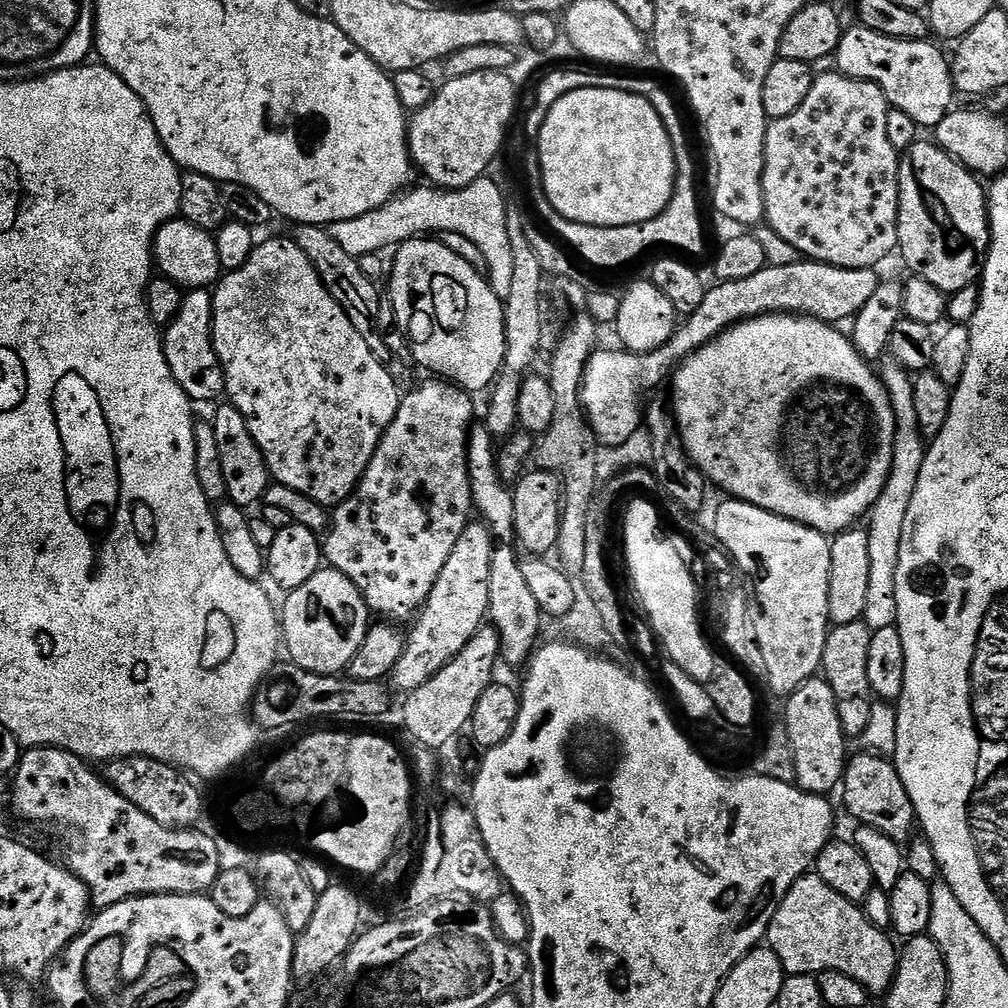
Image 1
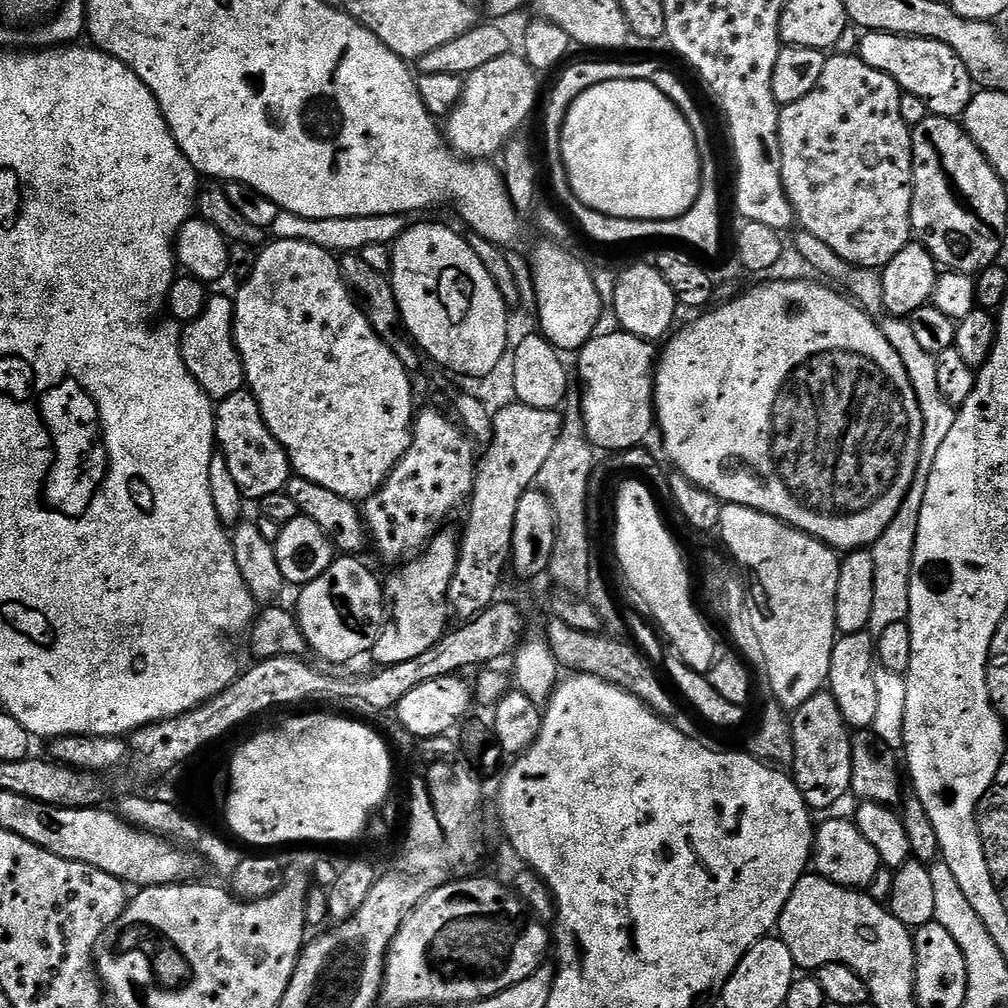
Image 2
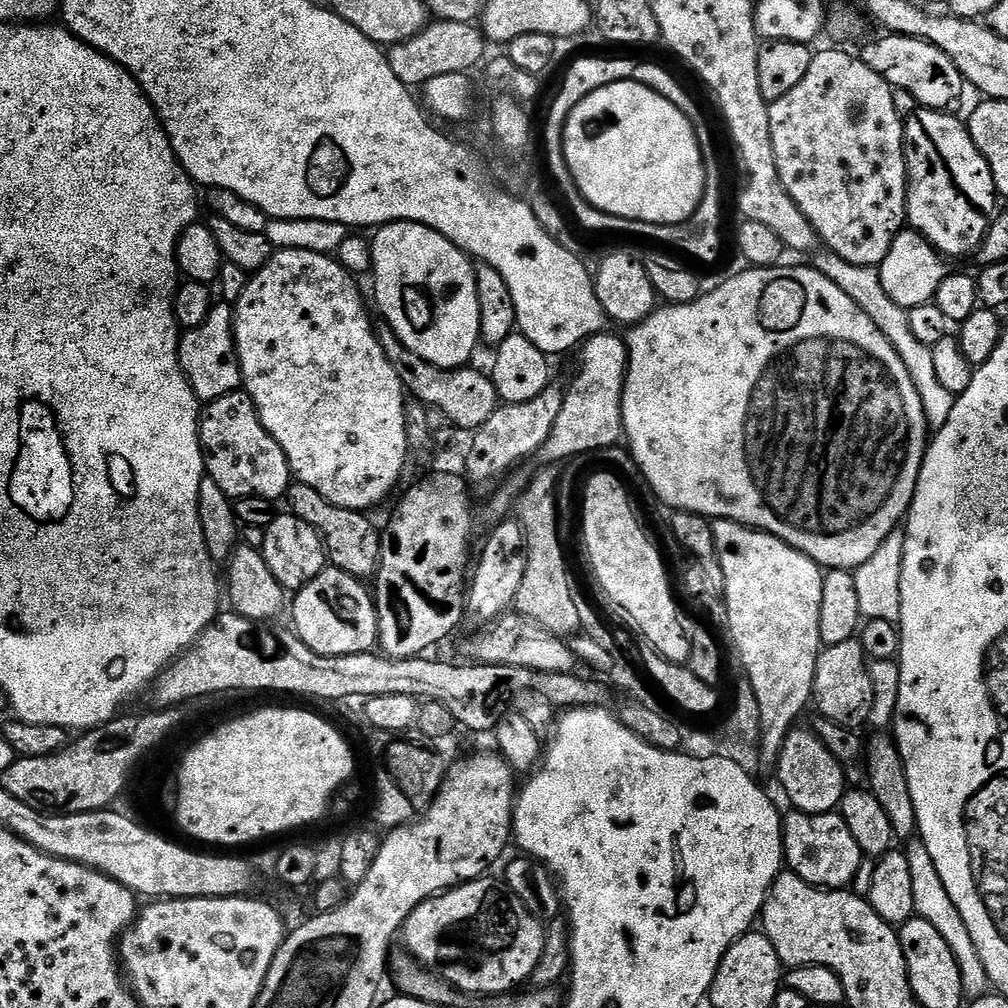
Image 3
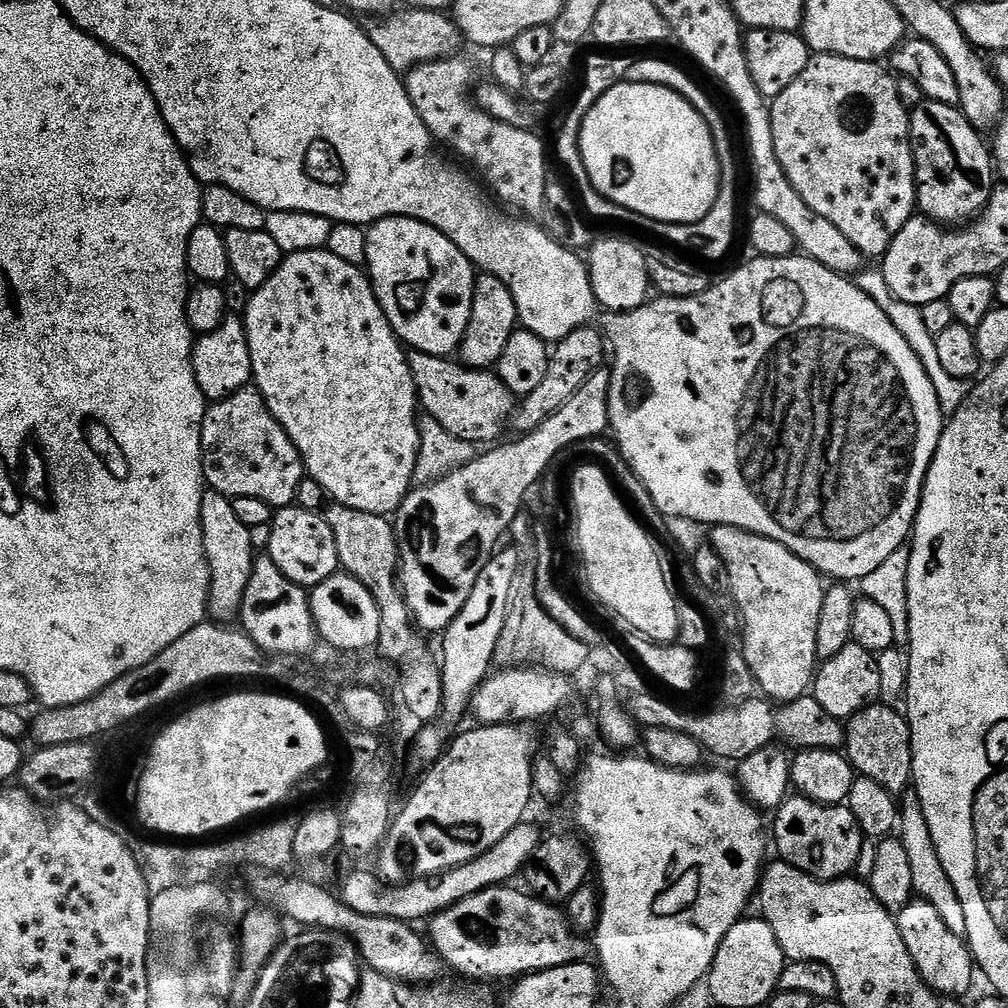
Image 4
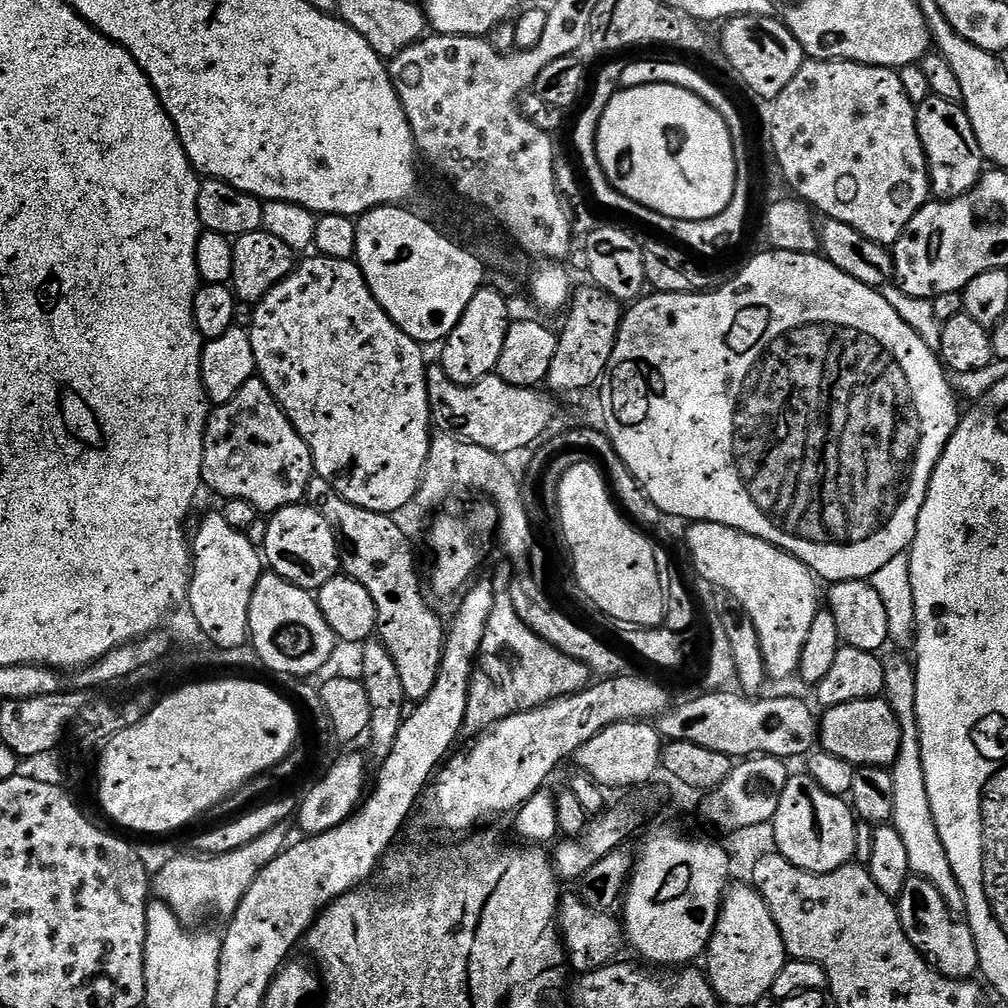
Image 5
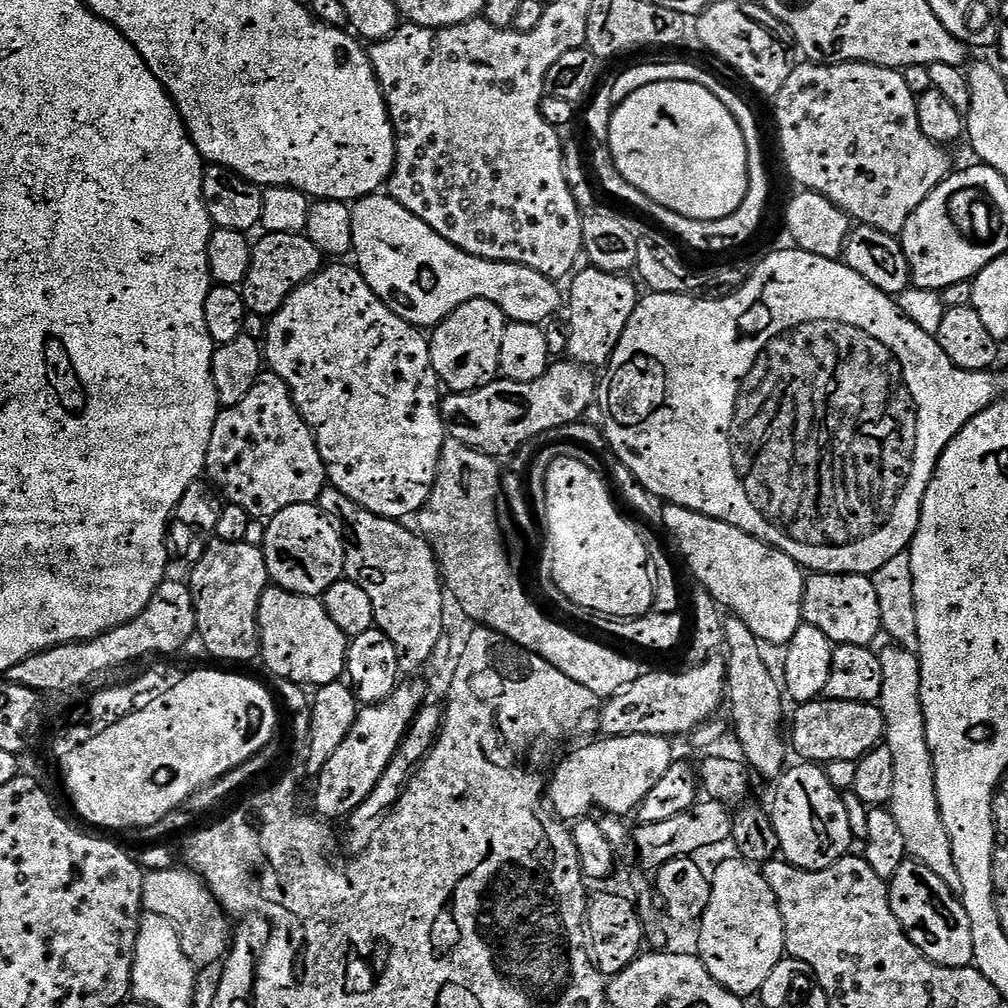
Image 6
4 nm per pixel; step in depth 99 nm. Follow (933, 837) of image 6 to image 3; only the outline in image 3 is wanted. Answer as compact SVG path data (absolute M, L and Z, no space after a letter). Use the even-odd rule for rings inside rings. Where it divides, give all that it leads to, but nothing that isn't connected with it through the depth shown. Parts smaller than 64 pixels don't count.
M919 838L913 839L909 844L912 845L906 848L906 855L910 862L910 878L914 885L916 916L930 922L938 930L938 934L946 938L950 950L954 950L954 956L958 958L958 966L962 970L965 993L973 997L985 995L989 991L990 981L982 966L982 958L978 958L974 938L970 938L970 930L966 930L966 922L962 914L958 914L958 906L954 906L950 894L946 894L946 886L942 886L942 878L938 878L938 866L934 866L934 858L930 858L930 850L926 850L924 841Z

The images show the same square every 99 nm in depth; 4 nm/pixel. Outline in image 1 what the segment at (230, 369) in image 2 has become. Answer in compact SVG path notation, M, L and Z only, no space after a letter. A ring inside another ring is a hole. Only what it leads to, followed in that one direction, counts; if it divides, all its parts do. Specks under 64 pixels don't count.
M193 288L184 292L184 301L162 332L166 362L189 400L212 400L224 392L224 367L212 345L212 292Z

